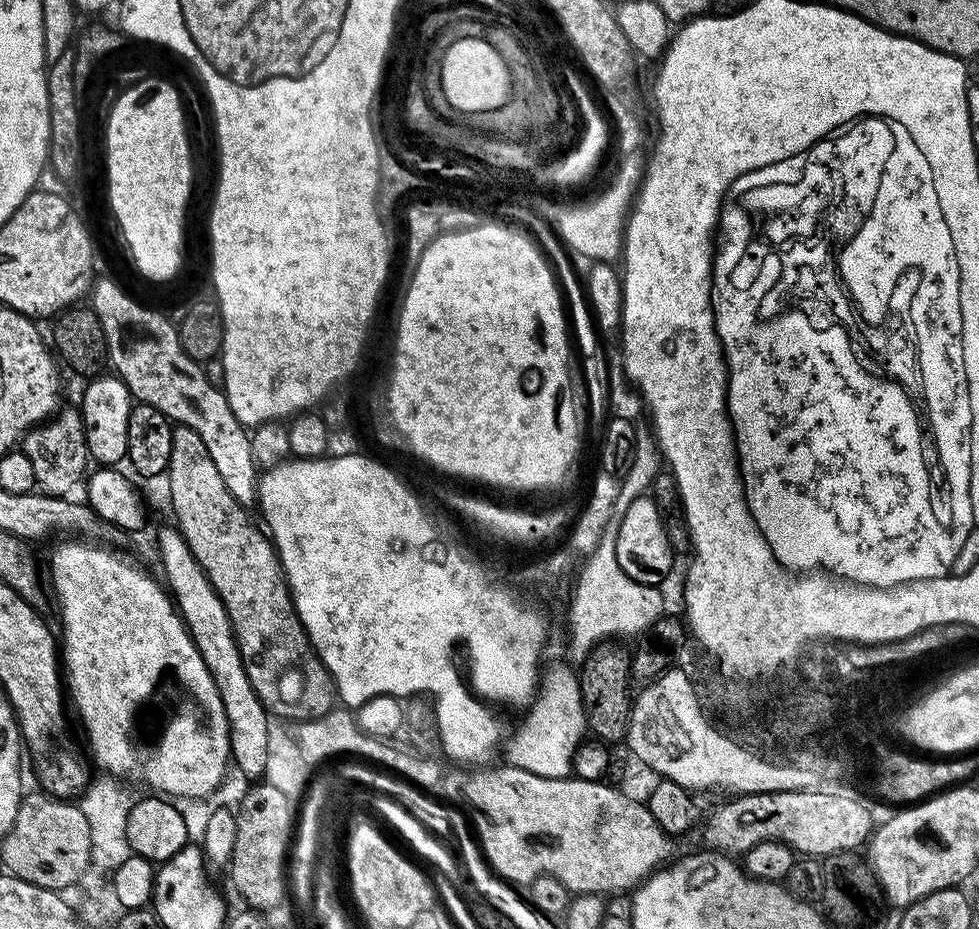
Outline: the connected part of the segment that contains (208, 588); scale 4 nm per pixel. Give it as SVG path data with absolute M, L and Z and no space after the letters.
M169 526L169 528L164 528L160 533L156 536L156 544L160 547L160 564L164 567L164 576L163 579L166 581L167 591L170 593L175 607L178 609L180 613L180 619L183 620L184 625L188 627L189 634L192 635L192 641L194 642L194 646L198 650L198 654L202 654L202 662L206 662L206 666L210 670L210 674L214 678L214 686L218 686L218 694L222 698L222 706L224 707L224 716L228 719L228 747L230 749L230 760L234 765L236 764L236 768L241 772L244 776L256 776L252 778L260 778L264 776L264 771L266 770L266 758L267 758L267 726L270 721L270 713L267 708L264 707L264 704L256 697L256 691L254 690L254 686L250 686L250 678L246 674L246 670L244 669L244 663L242 662L242 658L240 657L240 651L238 650L238 646L236 645L236 638L232 635L232 623L230 622L230 618L226 614L226 606L222 602L222 598L217 594L214 590L214 586L210 582L210 578L205 574L202 570L202 566L198 562L196 558L194 558L194 554L190 554L190 548L186 546L186 542L182 538L182 534L180 533L180 529L175 526Z

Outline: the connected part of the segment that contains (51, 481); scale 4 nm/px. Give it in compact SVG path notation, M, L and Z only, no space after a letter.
M75 407L66 408L55 418L33 428L22 440L22 450L34 465L36 488L46 496L67 497L71 493L68 491L79 480L81 483L85 479L86 469L89 467L87 464L90 464L84 417Z

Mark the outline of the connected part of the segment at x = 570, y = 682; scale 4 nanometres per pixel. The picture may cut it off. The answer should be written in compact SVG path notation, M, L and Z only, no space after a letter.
M567 663L556 664L552 669L545 671L540 677L540 683L536 689L536 695L532 697L523 713L524 721L516 728L516 733L509 735L506 740L508 744L507 763L515 768L526 770L529 777L542 780L562 780L573 775L572 759L578 747L586 736L586 721L584 718L584 707L580 697L580 681L575 671L567 668Z

